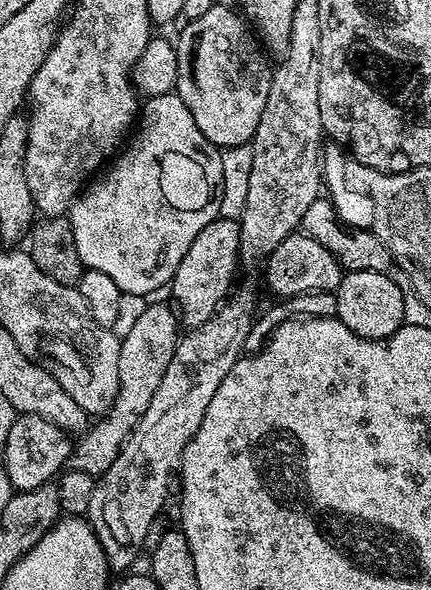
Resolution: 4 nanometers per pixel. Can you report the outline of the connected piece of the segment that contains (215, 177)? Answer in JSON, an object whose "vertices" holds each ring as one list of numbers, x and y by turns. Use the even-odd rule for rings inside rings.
{"vertices":[[177,93,154,94,148,101,140,107,139,125,127,145,82,189,67,211,82,263,88,269,107,272,125,296,153,294,160,286,168,287,195,236,219,214,221,150,203,136]]}

